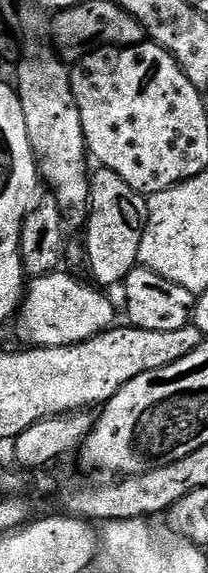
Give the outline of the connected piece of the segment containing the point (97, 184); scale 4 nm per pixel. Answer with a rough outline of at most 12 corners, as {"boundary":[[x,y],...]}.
{"boundary":[[90,175],[87,266],[118,287],[139,265],[147,198]]}

